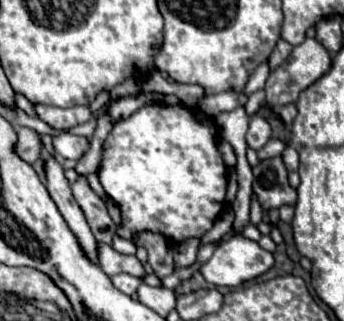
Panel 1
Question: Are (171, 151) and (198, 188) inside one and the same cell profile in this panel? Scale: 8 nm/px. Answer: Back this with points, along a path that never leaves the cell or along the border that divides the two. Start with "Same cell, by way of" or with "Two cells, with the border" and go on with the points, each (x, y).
Same cell, by way of (196, 188)

